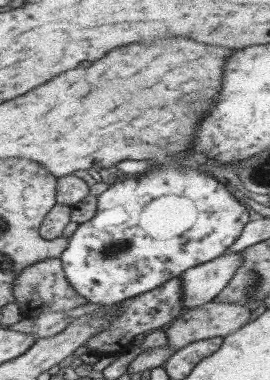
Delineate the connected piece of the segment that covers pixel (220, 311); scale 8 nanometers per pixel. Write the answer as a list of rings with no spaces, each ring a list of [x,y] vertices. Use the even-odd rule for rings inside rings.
[[[211,301],[193,307],[166,330],[167,345],[177,350],[198,340],[224,338],[249,322],[254,306]]]

